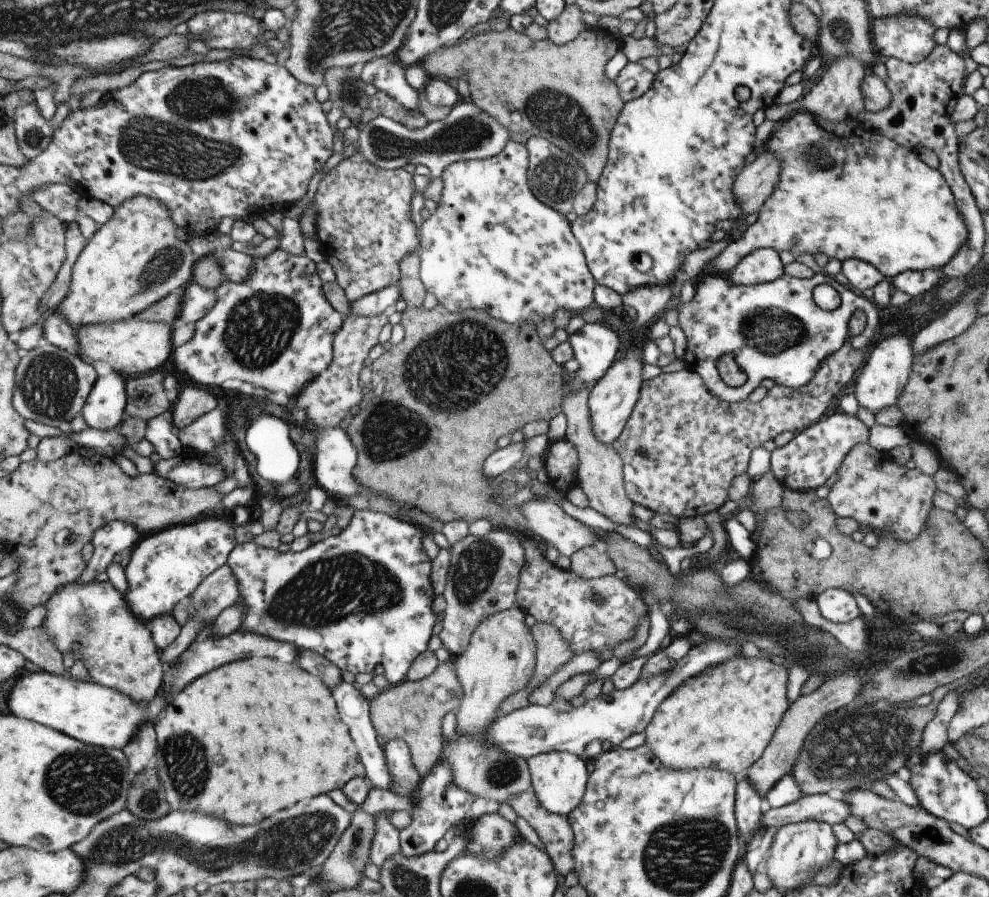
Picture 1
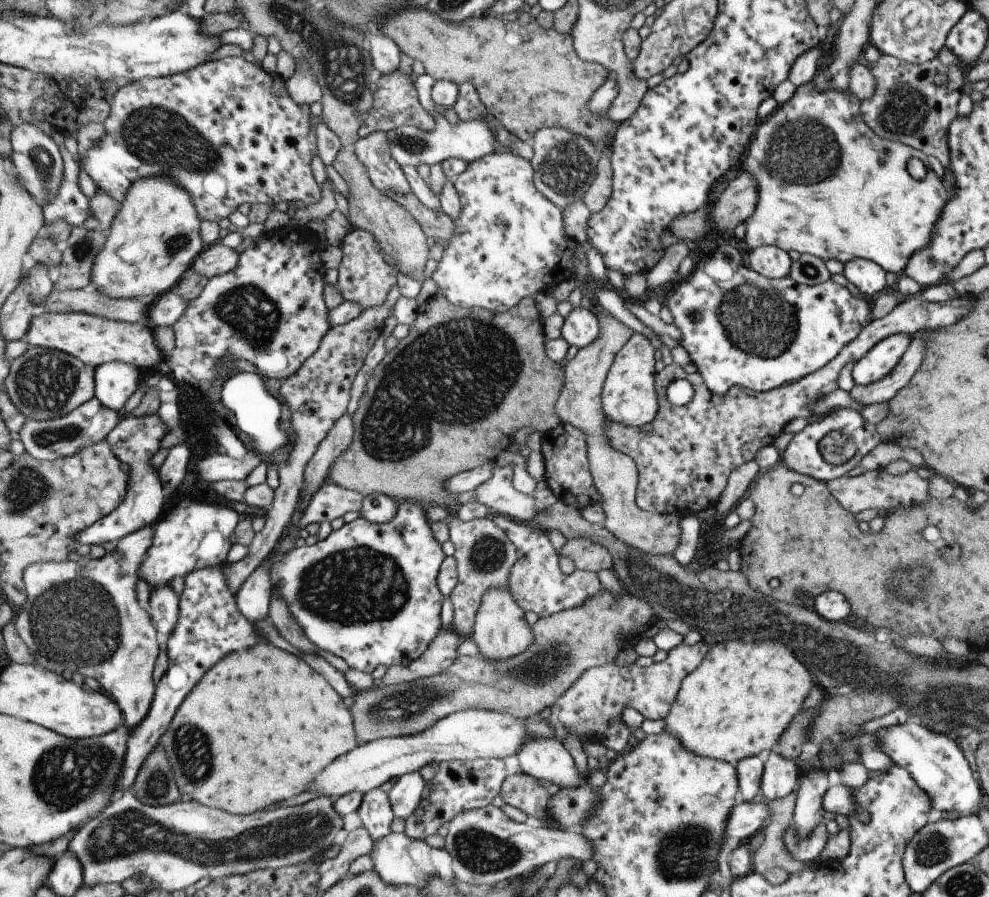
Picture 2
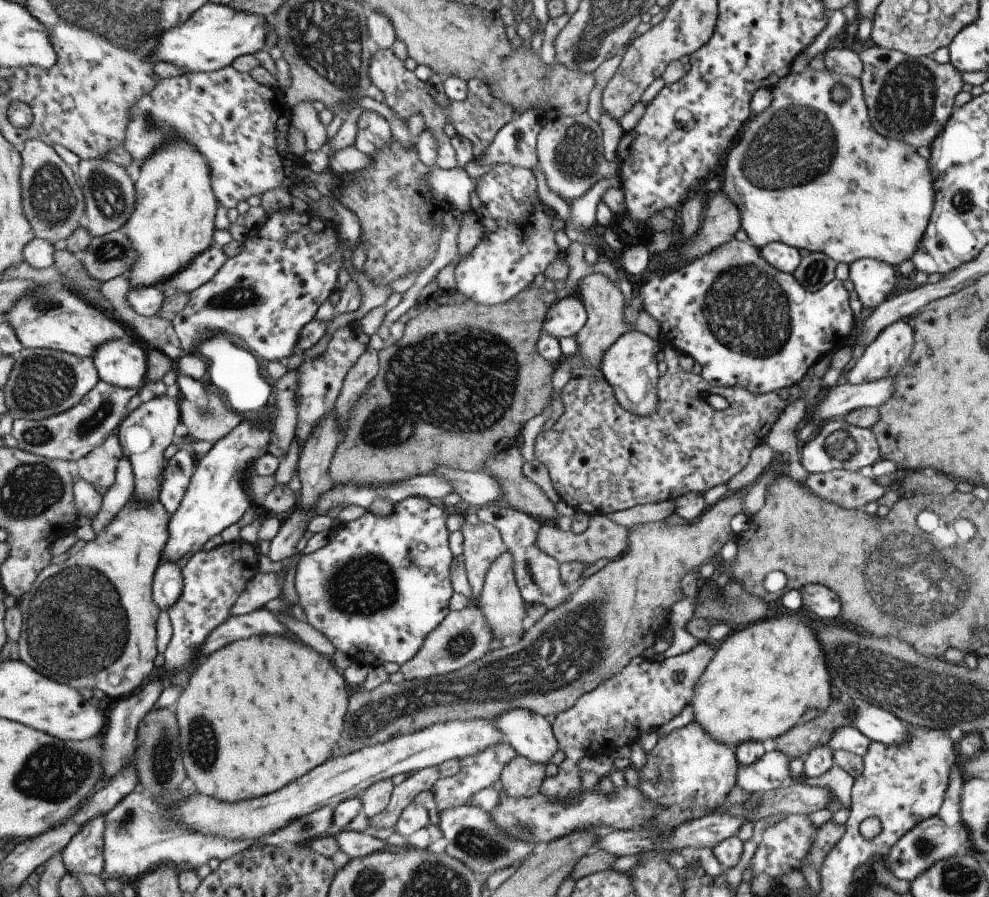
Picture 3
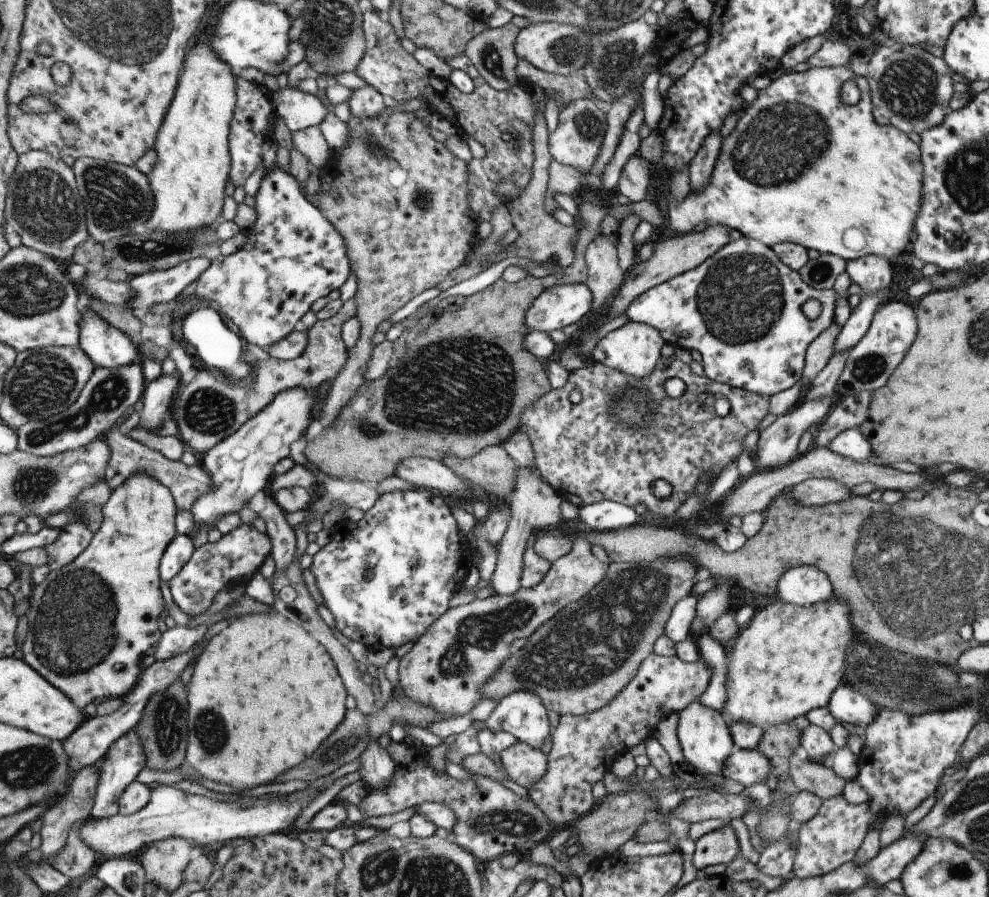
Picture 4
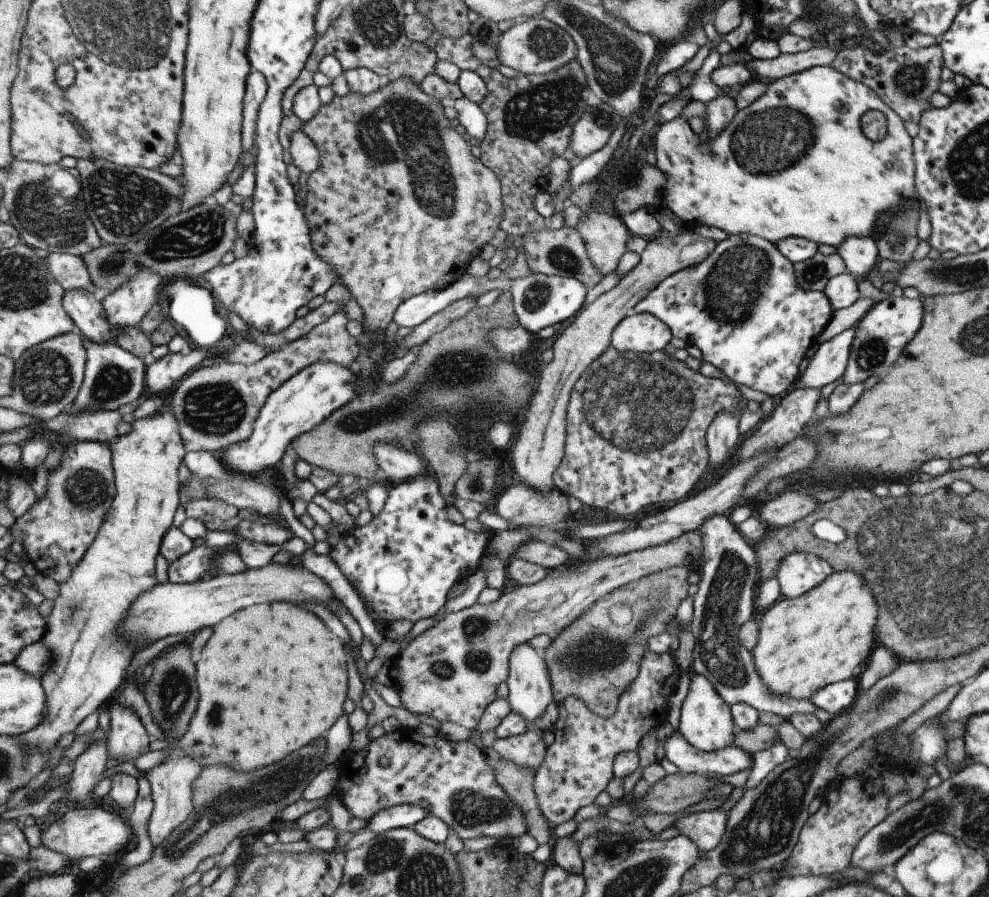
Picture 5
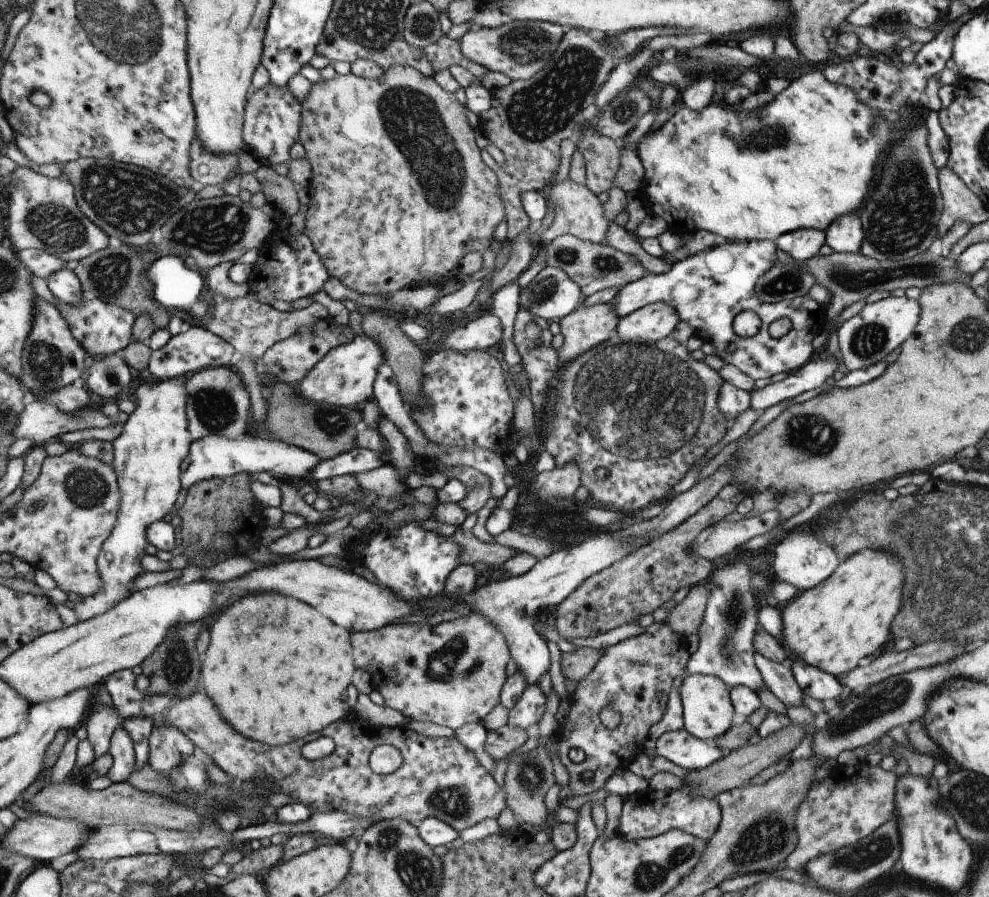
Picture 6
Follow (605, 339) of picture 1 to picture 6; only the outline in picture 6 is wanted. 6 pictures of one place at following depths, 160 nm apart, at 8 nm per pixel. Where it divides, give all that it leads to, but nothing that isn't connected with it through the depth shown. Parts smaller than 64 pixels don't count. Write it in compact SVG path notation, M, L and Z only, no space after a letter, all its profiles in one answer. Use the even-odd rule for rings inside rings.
M545 265L529 284L518 294L519 305L525 305L529 312L550 322L551 318L561 318L575 310L582 299L579 287L559 267Z

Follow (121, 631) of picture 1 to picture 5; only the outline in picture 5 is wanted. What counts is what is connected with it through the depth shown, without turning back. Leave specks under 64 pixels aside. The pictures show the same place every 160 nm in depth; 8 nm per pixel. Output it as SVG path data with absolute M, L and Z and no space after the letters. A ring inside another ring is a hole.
M172 402L170 405L159 404L159 410L155 414L142 419L135 419L131 423L132 429L128 433L125 433L123 436L119 435L114 441L107 444L112 450L112 461L118 491L114 497L113 506L108 512L105 522L101 525L95 542L91 545L91 548L87 551L83 560L78 564L78 568L74 570L73 576L68 581L59 583L59 596L53 600L52 612L49 617L47 617L48 631L43 640L46 642L46 645L53 650L54 662L46 672L46 675L42 678L42 683L46 690L46 698L49 699L49 705L46 706L46 720L37 727L37 730L27 732L27 734L23 734L23 736L15 736L15 740L19 740L23 746L29 746L29 749L32 751L51 751L66 734L75 733L77 728L79 728L79 724L81 724L89 714L93 714L93 712L97 712L101 706L105 706L107 700L114 699L114 697L117 696L115 693L118 692L121 685L125 682L125 678L127 678L127 668L129 668L129 664L131 664L131 660L133 660L133 655L138 650L138 647L134 646L134 640L131 640L129 644L125 644L121 638L107 638L109 626L113 626L113 618L111 618L111 614L113 614L113 604L119 604L119 622L123 622L123 618L127 616L131 604L136 602L137 598L141 598L143 593L154 589L154 586L159 582L157 576L155 576L155 562L157 562L159 553L161 554L160 550L163 537L167 534L167 531L174 526L173 520L175 520L175 514L177 514L179 506L182 506L182 488L181 482L179 482L179 468L181 468L181 464L183 464L183 460L185 460L185 454L187 454L188 451L182 437L177 413L172 407Z

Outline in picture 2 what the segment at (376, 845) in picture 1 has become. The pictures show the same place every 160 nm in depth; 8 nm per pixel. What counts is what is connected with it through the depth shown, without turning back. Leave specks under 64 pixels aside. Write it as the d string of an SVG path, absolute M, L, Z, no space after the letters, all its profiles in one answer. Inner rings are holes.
M377 787L364 793L363 804L357 811L362 819L363 826L367 827L374 838L374 842L387 836L389 823L393 820L392 808L388 793Z

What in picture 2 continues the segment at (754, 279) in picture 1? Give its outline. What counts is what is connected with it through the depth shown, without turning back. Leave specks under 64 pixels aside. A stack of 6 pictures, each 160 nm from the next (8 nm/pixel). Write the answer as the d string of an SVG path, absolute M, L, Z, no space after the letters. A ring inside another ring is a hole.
M761 245L750 249L745 259L747 267L770 279L786 277L791 263L787 251L777 248L775 245Z

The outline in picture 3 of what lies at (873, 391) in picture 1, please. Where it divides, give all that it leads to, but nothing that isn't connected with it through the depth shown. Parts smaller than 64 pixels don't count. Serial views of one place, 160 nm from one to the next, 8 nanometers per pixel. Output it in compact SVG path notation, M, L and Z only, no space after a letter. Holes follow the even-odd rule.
M899 319L892 322L889 326L883 328L881 332L877 333L875 340L865 347L865 350L857 360L850 362L849 367L843 373L846 384L859 385L879 379L893 379L899 372L899 369L905 366L912 349L913 341L910 320Z

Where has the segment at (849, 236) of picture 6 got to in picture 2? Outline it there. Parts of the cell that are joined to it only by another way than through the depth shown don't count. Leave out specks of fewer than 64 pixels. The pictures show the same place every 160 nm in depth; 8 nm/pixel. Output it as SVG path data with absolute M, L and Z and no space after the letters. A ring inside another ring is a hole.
M851 259L843 265L843 276L865 296L883 292L886 287L885 271L867 259Z

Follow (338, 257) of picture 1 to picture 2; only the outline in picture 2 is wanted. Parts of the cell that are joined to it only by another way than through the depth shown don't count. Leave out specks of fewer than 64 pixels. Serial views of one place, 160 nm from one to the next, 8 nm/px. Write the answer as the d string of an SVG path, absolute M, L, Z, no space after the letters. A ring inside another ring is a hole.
M376 130L366 137L360 137L356 144L358 159L367 166L373 184L380 191L393 188L399 194L409 190L405 176L398 162L391 156L387 131ZM354 228L343 239L343 259L337 268L339 270L338 290L345 301L360 304L363 309L380 307L387 300L387 292L395 284L394 270L383 260L376 238L365 229Z

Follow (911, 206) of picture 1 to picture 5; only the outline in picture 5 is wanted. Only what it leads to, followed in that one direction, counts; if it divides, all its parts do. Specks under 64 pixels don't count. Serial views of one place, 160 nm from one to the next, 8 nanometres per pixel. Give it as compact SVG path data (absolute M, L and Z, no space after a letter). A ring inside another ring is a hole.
M814 66L801 72L796 72L777 80L768 82L765 93L751 102L747 107L738 110L733 118L717 133L717 136L697 141L697 136L691 131L686 120L676 117L670 121L662 122L653 134L655 146L655 167L666 177L661 188L662 200L665 201L669 212L681 220L681 222L693 228L701 224L715 226L723 230L727 235L755 234L761 236L774 245L781 238L789 236L801 236L817 244L829 244L836 246L847 236L871 237L876 231L876 220L881 213L898 211L901 207L907 206L914 200L914 160L912 157L912 138L904 129L902 120L888 106L864 84L847 78L845 74L827 66ZM867 111L879 111L885 118L885 129L883 138L879 142L873 142L872 137L865 138L861 130L862 114Z

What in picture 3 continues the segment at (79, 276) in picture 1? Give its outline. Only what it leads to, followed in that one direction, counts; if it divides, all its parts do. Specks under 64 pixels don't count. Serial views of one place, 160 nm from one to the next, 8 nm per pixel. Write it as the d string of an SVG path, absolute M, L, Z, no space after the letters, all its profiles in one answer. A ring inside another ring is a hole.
M183 137L163 145L138 168L135 179L138 205L123 228L138 254L128 274L132 288L163 284L210 248L219 207L213 172L207 157Z

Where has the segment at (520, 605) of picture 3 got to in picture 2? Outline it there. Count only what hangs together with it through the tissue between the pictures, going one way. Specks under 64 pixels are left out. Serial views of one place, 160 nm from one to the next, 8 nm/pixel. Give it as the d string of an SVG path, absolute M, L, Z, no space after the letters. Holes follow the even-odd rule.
M501 587L488 588L481 595L470 634L479 647L478 654L483 655L488 661L501 659L504 662L505 659L514 657L528 649L529 644L532 643L533 635L523 613L524 610L515 602L509 590Z

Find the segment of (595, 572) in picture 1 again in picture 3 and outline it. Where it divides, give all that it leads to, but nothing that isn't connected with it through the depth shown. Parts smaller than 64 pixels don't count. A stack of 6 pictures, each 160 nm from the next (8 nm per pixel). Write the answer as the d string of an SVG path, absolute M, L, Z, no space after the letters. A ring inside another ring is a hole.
M593 515L589 516L587 528L578 535L571 531L561 531L553 526L540 526L535 544L539 550L553 557L558 563L577 561L591 565L599 558L607 558L611 561L619 557L627 547L627 538L631 528L613 523L605 515Z

